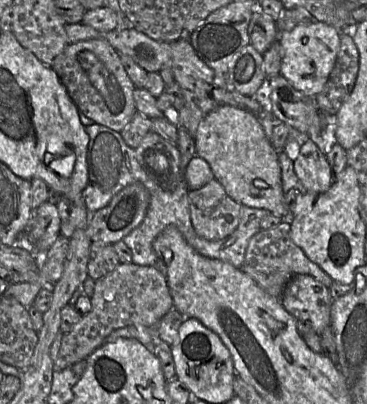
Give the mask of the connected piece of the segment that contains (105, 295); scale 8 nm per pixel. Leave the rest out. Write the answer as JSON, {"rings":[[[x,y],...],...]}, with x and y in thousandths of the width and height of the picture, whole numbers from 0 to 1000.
{"rings":[[[362,649],[324,651],[305,673],[259,696],[248,767],[223,782],[188,822],[172,827],[147,918],[196,908],[204,899],[234,891],[316,814],[351,804],[425,809],[471,760],[452,686],[431,663]]]}

